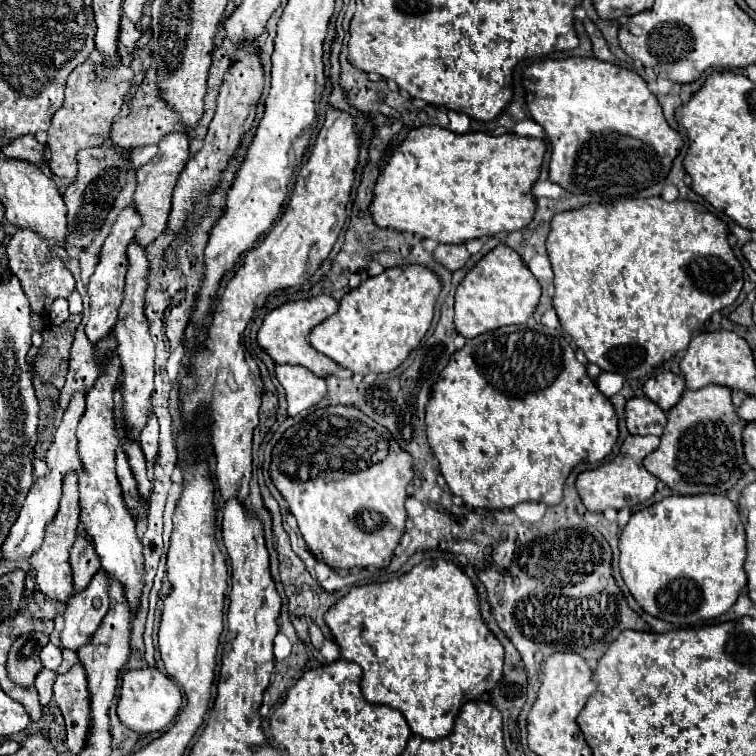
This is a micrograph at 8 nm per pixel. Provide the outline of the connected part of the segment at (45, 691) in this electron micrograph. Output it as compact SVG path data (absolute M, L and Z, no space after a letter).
M42 668L42 672L34 680L34 686L38 690L38 696L40 696L40 704L42 706L46 706L52 700L52 684L54 684L54 678L56 678L56 674L52 670Z

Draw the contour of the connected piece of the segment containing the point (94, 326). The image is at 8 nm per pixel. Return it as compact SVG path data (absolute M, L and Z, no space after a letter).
M128 206L116 220L116 224L112 226L110 236L106 238L102 252L100 252L100 262L96 266L96 272L90 278L90 286L88 286L88 294L90 294L90 320L86 324L86 336L90 340L90 344L100 342L102 338L106 338L112 330L112 326L116 324L118 318L118 308L120 308L120 300L122 300L122 290L124 290L124 280L126 280L126 272L128 272L128 256L126 250L130 246L130 242L136 236L136 230L140 228L142 220L136 216L136 210L132 206Z

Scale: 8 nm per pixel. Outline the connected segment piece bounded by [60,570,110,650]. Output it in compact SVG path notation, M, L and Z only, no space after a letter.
M100 570L84 592L72 594L72 598L66 604L64 620L66 626L60 634L62 648L78 650L82 644L86 644L96 628L100 626L102 618L106 616L110 608L110 580L104 570Z

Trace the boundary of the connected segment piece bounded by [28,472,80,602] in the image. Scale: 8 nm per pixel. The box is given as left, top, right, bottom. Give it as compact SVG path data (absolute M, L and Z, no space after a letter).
M68 474L64 478L64 488L62 488L62 500L60 500L60 510L56 514L56 520L48 524L48 532L44 534L42 546L30 556L30 566L36 570L36 584L44 596L50 600L66 602L68 596L72 594L72 566L70 566L70 548L78 536L78 526L80 526L80 506L78 506L78 474Z

